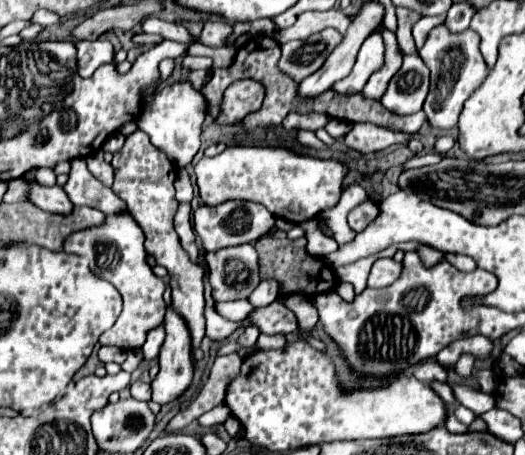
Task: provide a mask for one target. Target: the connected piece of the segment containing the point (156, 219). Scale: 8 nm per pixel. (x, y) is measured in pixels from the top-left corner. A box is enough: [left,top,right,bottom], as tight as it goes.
[112,131,204,351]

